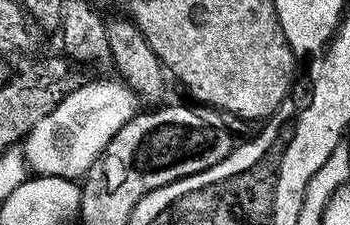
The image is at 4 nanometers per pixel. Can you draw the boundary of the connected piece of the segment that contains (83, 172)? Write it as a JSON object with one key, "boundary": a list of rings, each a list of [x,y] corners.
{"boundary":[[[118,79],[115,80],[83,83],[80,88],[73,90],[73,94],[69,94],[69,98],[65,98],[65,102],[57,106],[57,110],[53,110],[53,114],[45,114],[45,118],[41,118],[37,126],[33,126],[27,139],[22,141],[21,151],[24,160],[27,161],[28,169],[35,176],[60,176],[66,180],[75,180],[87,175],[89,166],[93,166],[95,159],[102,154],[105,146],[117,134],[117,130],[121,130],[121,126],[125,126],[125,122],[129,122],[137,114],[136,95],[126,84]]]}

